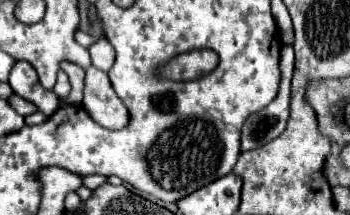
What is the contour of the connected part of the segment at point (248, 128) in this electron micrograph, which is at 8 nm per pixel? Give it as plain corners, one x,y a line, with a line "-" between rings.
283,32
281,36
281,86
277,98
261,112
247,118
241,132
241,150
259,148
273,138
277,138
289,120
289,100
291,100
291,78
293,78
293,32

